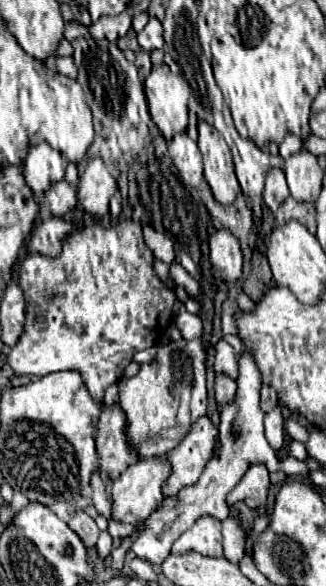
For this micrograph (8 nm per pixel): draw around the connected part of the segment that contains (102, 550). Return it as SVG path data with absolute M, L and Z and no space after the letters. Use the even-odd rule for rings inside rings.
M101 532L101 536L99 536L99 540L97 540L97 556L103 560L103 558L107 558L109 556L109 552L111 552L111 536L109 536L109 532Z

